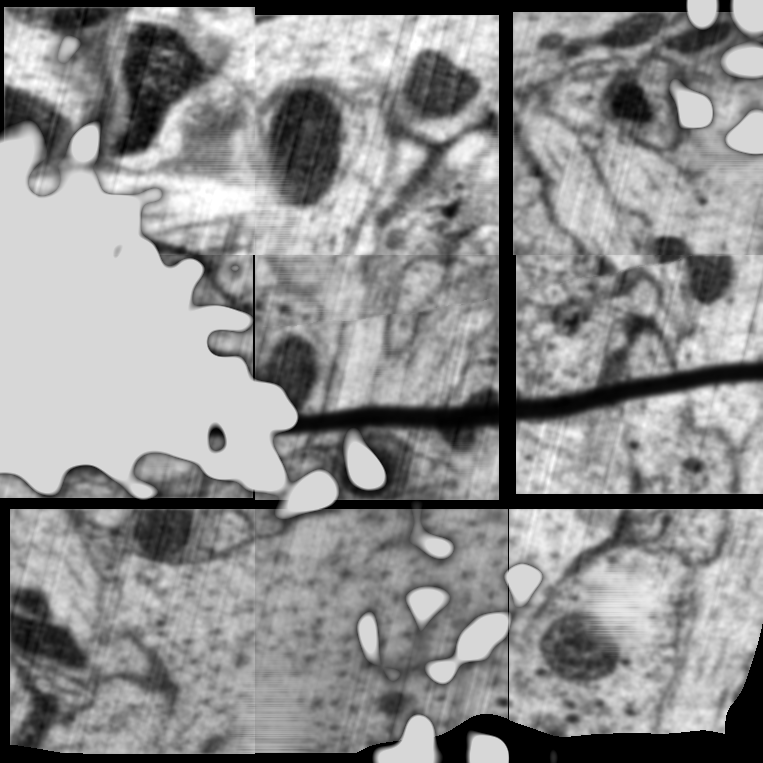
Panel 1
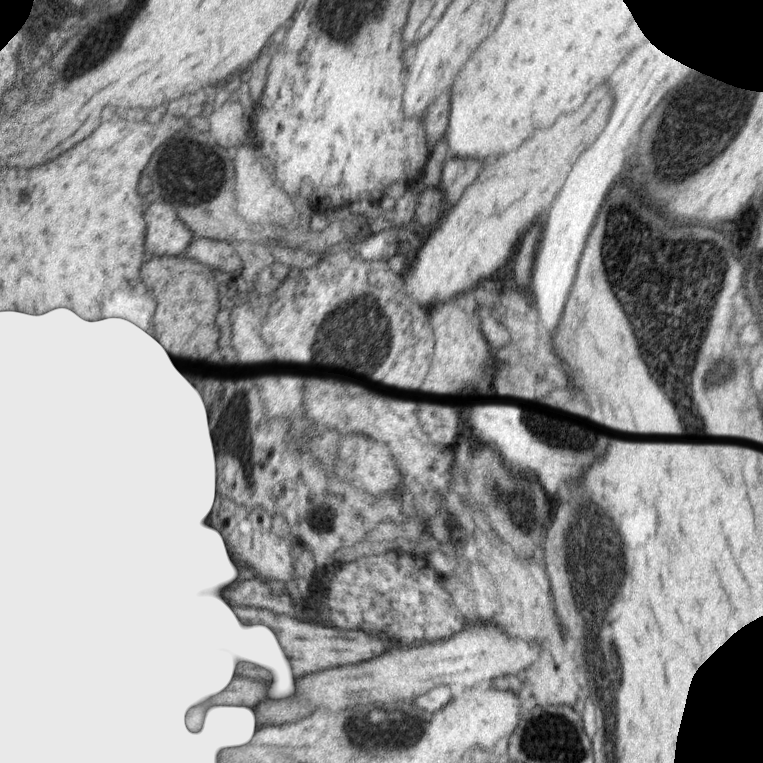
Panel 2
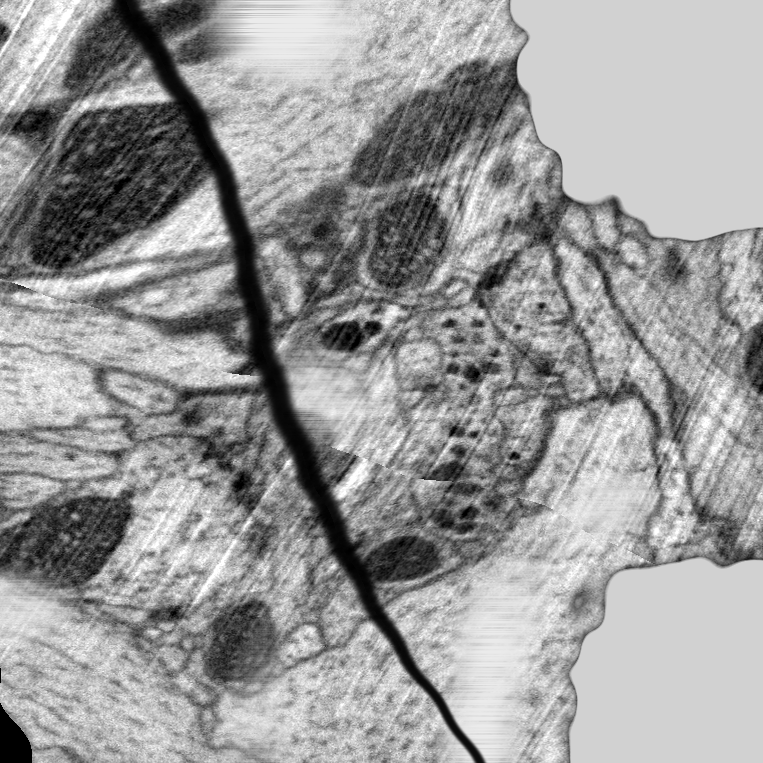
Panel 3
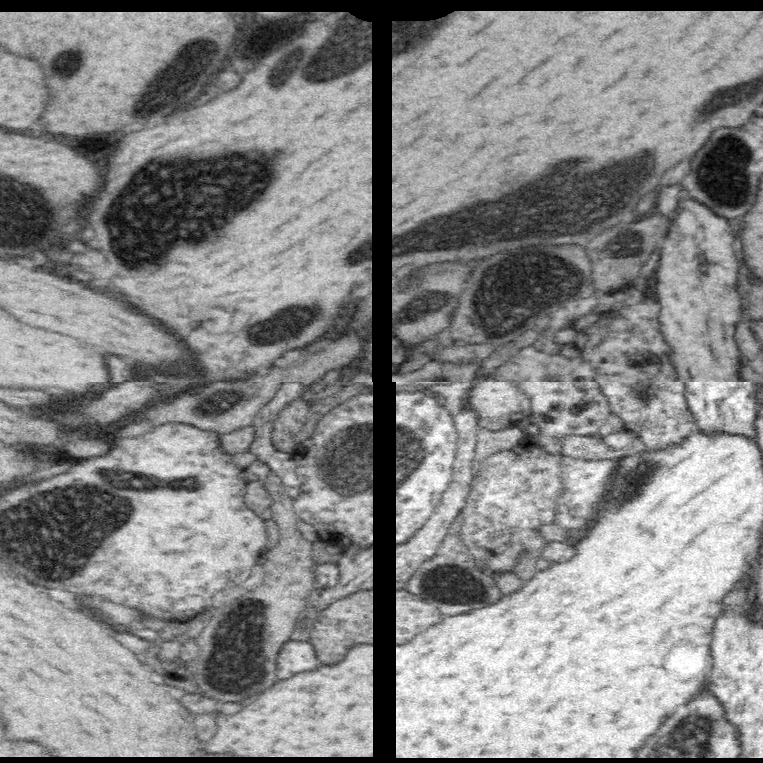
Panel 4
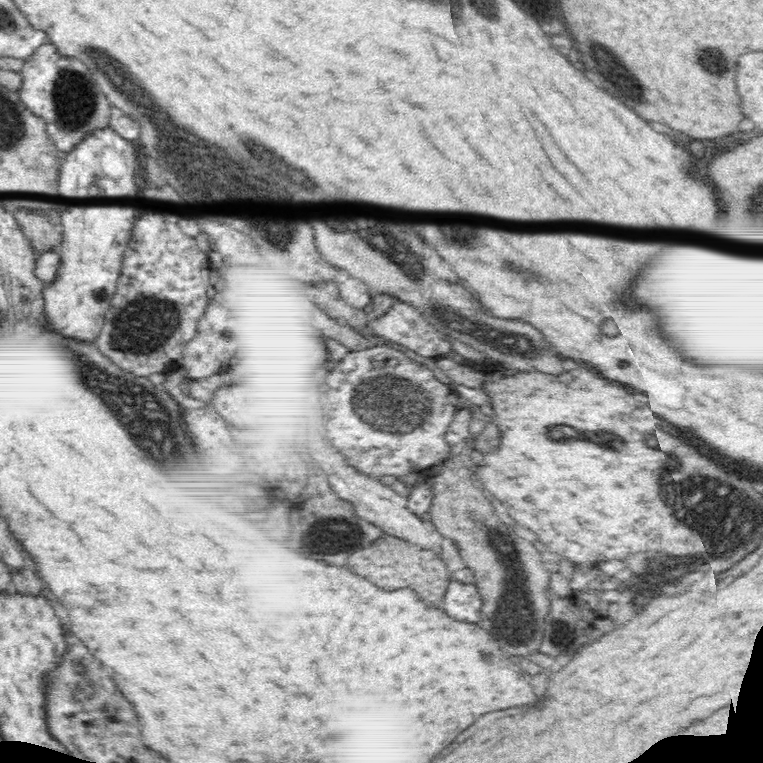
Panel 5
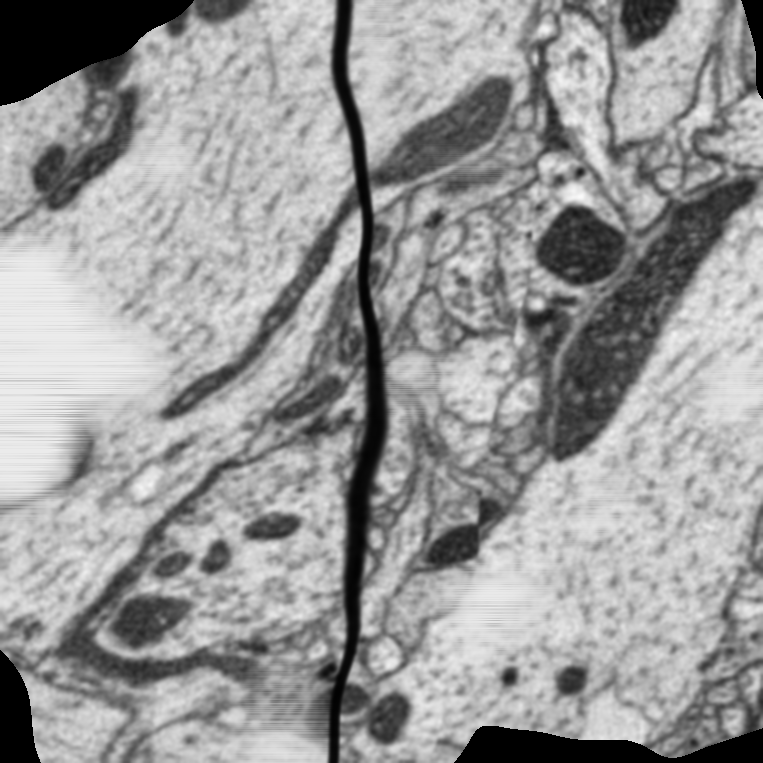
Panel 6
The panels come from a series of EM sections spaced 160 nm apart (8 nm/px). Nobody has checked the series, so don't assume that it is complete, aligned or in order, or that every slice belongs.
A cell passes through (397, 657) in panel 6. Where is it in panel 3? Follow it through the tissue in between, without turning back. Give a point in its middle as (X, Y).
(303, 642)

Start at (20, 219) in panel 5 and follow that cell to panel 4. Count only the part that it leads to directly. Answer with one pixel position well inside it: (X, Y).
(762, 295)

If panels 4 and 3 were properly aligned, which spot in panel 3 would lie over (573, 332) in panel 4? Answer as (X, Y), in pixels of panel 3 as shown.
(469, 287)

